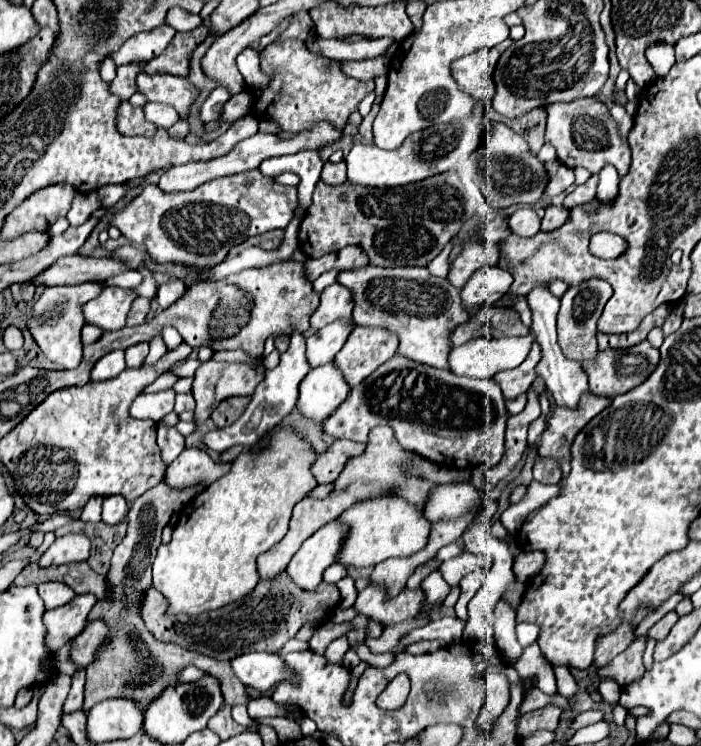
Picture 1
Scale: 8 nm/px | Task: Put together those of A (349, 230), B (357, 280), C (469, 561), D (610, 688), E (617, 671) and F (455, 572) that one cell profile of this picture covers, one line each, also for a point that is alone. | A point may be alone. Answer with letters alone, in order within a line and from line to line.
A
B
C F
D
E

